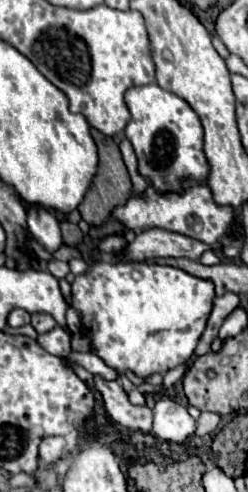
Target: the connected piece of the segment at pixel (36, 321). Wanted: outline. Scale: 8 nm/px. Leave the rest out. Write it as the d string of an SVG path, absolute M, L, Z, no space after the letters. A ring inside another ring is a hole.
M33 313L33 315L31 315L31 325L35 327L37 333L47 333L47 331L51 331L57 323L55 323L55 319L53 319L51 315L47 315L47 313Z

